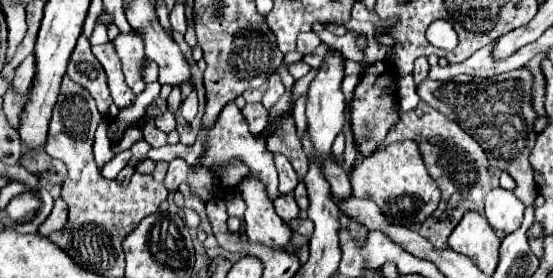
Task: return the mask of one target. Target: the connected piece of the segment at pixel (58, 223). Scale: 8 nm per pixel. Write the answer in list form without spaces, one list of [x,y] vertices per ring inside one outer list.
[[[57,199],[51,215],[41,223],[39,233],[41,233],[41,235],[49,235],[49,233],[53,233],[53,231],[59,231],[59,229],[63,229],[65,221],[67,221],[67,205],[65,205],[61,199]]]

